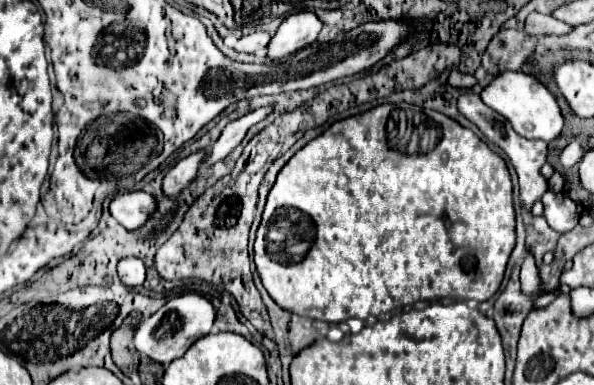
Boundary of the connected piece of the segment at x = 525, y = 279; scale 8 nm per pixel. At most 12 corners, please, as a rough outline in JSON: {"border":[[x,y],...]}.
{"border":[[525,251],[521,287],[527,295],[539,291],[541,279],[531,251]]}

